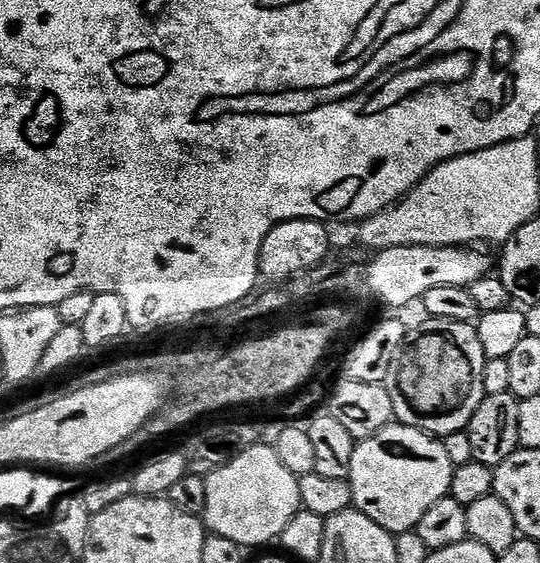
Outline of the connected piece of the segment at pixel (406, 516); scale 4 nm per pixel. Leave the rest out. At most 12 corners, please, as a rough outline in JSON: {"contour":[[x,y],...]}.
{"contour":[[398,421],[356,442],[354,510],[394,536],[450,496],[436,436]]}

